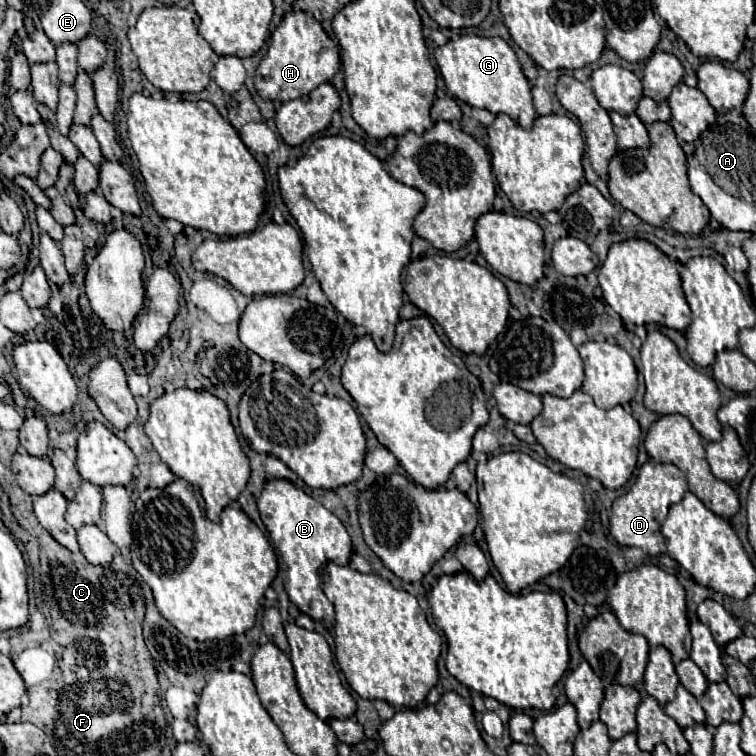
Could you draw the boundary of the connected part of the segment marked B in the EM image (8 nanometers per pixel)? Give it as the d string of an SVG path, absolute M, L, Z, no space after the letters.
M287 479L267 481L261 497L257 499L257 507L273 541L273 547L285 563L285 591L289 599L313 621L333 621L333 603L325 597L319 585L317 571L327 561L335 561L337 565L349 563L353 545L343 523L311 495L307 495L303 489L297 489Z

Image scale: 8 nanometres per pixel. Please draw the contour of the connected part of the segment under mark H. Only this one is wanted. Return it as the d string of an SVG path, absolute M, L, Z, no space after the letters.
M291 9L271 33L267 55L257 67L255 87L263 99L291 101L301 95L307 95L321 83L329 83L337 73L339 65L339 49L323 31L321 23L305 11Z

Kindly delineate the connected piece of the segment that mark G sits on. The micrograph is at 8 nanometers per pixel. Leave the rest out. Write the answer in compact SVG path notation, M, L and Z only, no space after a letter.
M477 35L453 37L443 47L435 49L435 59L447 89L457 99L469 103L471 107L487 109L491 113L507 113L525 129L533 127L537 111L531 103L531 87L527 77L523 75L515 51L507 45L505 39L501 37L487 39Z

